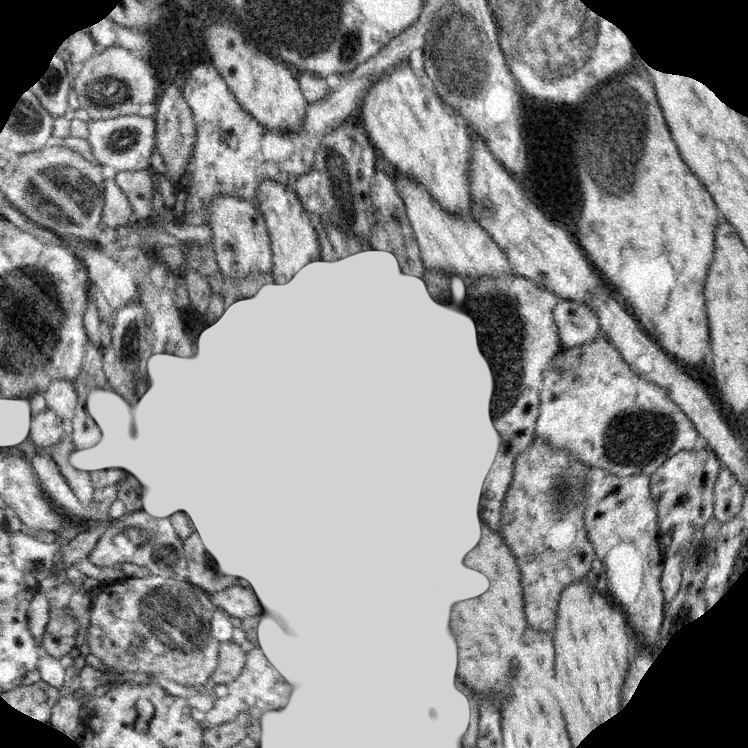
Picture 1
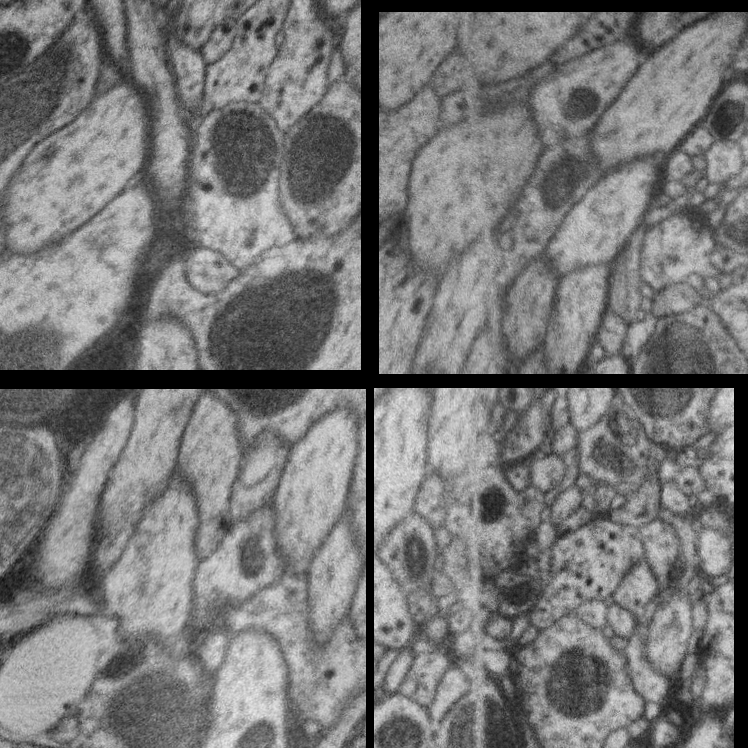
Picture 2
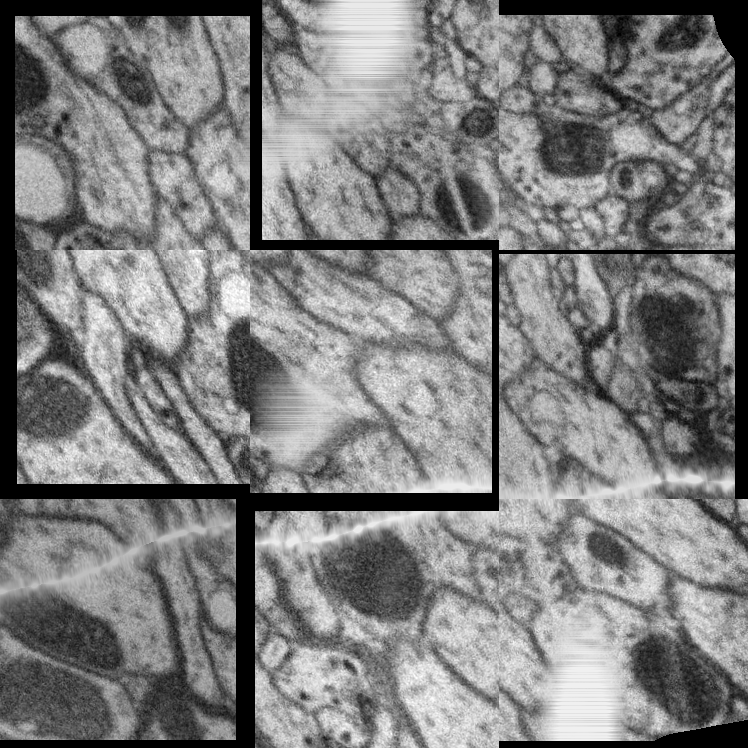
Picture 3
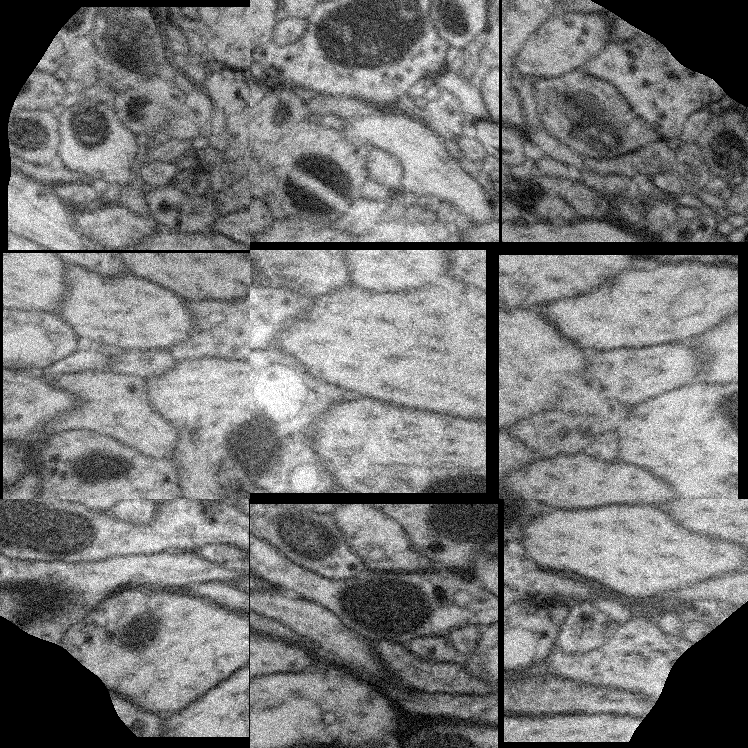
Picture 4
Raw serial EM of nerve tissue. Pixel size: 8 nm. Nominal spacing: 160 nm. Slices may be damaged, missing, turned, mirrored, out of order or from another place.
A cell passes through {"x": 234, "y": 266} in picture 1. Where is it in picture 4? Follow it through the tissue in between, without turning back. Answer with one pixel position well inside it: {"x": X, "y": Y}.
{"x": 113, "y": 226}

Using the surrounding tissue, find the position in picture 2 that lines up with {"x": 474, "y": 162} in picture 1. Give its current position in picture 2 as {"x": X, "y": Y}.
{"x": 150, "y": 444}

